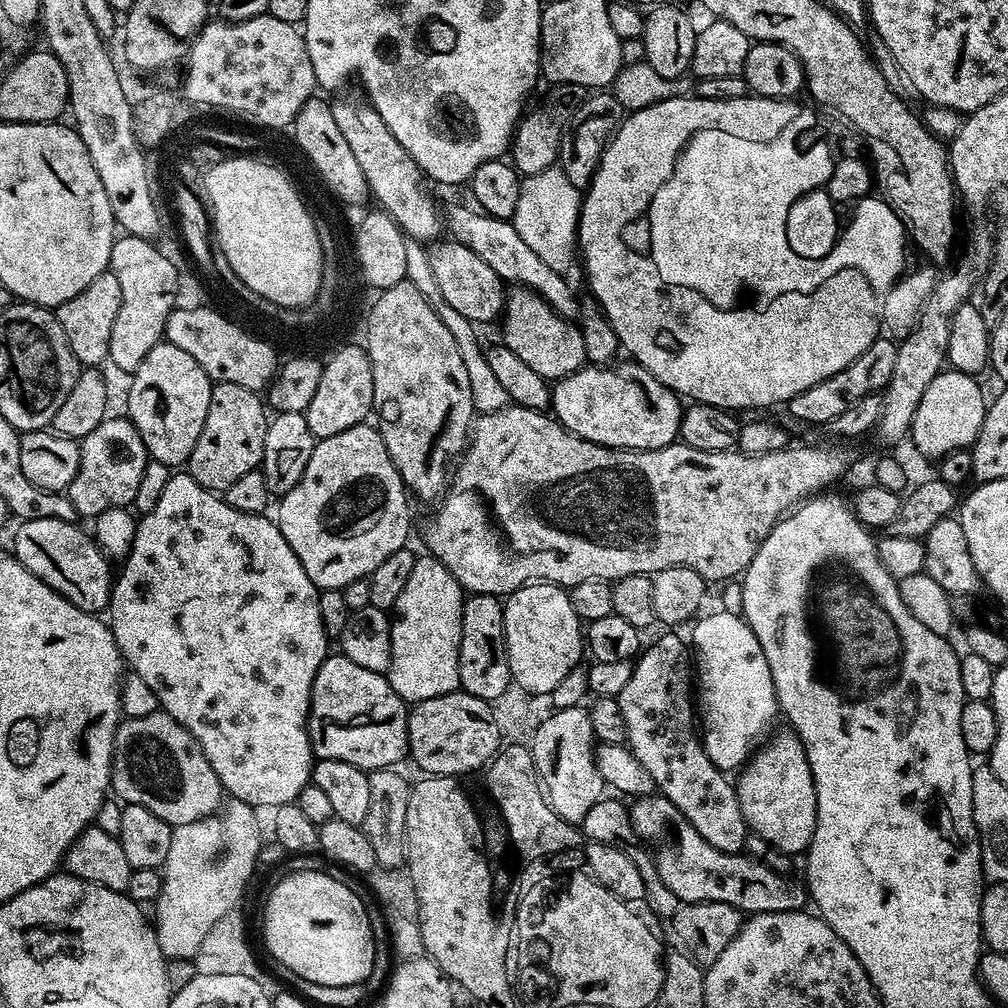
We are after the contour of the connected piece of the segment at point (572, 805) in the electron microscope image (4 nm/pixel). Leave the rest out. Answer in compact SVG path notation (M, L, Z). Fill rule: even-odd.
M584 706L570 709L555 709L538 730L534 730L530 741L530 749L539 776L540 785L544 791L544 798L549 806L571 826L583 825L590 806L594 806L605 795L606 785L602 774L598 774L596 765L596 750L598 741L594 727L591 725L591 714Z

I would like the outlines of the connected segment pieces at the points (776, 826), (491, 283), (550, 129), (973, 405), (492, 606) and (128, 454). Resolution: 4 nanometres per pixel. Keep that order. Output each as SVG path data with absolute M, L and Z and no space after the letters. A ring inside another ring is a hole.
M791 730L785 732L773 731L764 743L752 753L747 764L739 769L734 784L736 797L742 806L744 820L749 829L755 835L766 838L778 850L789 854L807 853L808 843L812 841L812 835L816 829L816 791L814 790L814 778L810 770L810 762L806 758L806 750L799 736Z
M440 238L428 248L430 270L434 270L434 282L438 282L438 290L442 290L442 298L462 314L462 318L477 325L488 324L491 320L499 321L504 311L506 285L503 280L466 246L457 240ZM480 323L480 324L479 324Z
M553 84L547 90L549 92L541 98L540 105L537 108L529 107L514 129L510 145L510 163L521 177L542 174L542 170L557 163L562 134L586 95L585 88L573 84Z
M942 370L926 386L922 402L918 402L918 414L914 414L910 444L913 444L924 456L933 462L948 456L952 452L971 449L982 430L986 411L986 399L980 389L976 376L967 376L964 372Z
M472 594L465 599L458 666L460 688L474 698L491 702L509 688L508 651L504 641L504 606L497 597Z
M109 415L79 441L78 474L74 474L74 482L70 482L66 490L77 517L95 518L106 510L127 509L138 494L142 470L148 465L150 457L131 420L120 416Z

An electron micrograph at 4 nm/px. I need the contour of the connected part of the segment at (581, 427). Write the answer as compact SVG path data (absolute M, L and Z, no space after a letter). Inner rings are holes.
M620 363L605 367L585 366L555 381L550 388L550 408L555 419L567 432L607 448L645 452L677 443L681 397L658 382L658 378L640 364Z

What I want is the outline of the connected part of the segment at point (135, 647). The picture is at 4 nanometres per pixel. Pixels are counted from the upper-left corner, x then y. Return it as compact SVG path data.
M180 470L169 475L166 490L162 490L162 498L158 498L154 510L139 517L136 536L123 564L124 569L118 572L112 585L112 597L108 599L106 609L106 623L112 629L127 667L138 678L142 678L142 682L146 682L150 690L154 690L160 708L170 718L183 724L198 742L202 754L206 754L206 762L210 762L210 766L214 766L214 774L218 774L221 789L229 797L236 797L260 810L267 804L275 806L293 803L296 795L312 778L314 757L308 737L308 711L318 666L322 666L324 659L330 655L330 637L322 626L322 610L318 610L321 589L316 587L310 574L302 570L298 554L294 554L294 550L290 550L290 542L282 538L282 530L276 525L275 519L255 512L234 510L234 506L224 501L223 495L209 492L193 476L189 476L187 471Z

